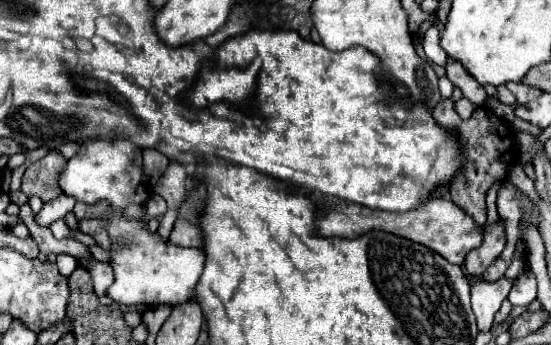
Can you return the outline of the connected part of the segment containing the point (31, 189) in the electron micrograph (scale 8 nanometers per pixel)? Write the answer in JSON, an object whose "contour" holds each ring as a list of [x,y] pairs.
{"contour":[[[48,152],[42,160],[30,164],[22,176],[22,190],[28,196],[40,196],[42,202],[58,198],[60,186],[56,184],[56,176],[60,168],[64,168],[66,158],[60,152]]]}

